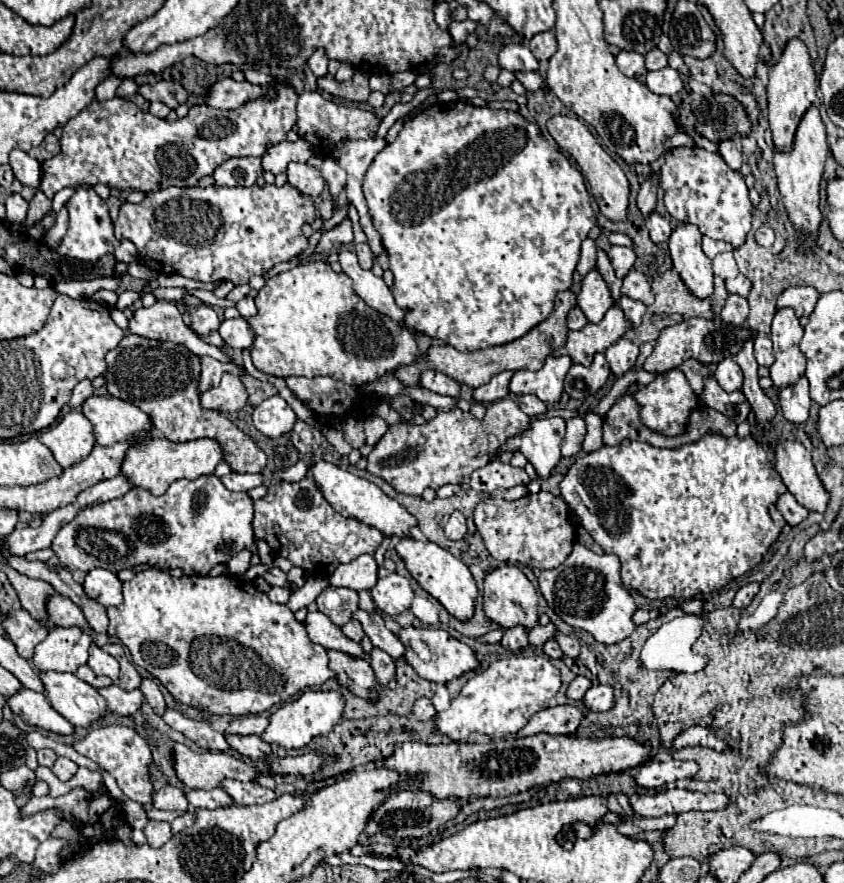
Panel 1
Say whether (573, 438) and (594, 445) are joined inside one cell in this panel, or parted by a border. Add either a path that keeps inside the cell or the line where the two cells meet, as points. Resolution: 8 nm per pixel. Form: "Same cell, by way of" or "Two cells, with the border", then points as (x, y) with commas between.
Two cells, with the border (580, 415), (583, 419), (586, 420), (587, 425), (587, 433), (586, 437), (584, 437), (584, 443), (582, 443), (582, 450)

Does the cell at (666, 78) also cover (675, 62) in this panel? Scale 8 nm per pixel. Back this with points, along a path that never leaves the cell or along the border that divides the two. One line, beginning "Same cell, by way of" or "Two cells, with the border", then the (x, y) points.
Two cells, with the border (668, 66), (672, 67), (672, 69), (680, 71), (685, 81), (685, 90)

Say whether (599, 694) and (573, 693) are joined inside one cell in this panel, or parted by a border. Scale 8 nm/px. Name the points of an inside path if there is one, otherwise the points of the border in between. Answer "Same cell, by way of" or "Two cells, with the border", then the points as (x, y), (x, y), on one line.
Two cells, with the border (582, 701), (583, 696), (586, 695), (588, 689), (591, 689), (593, 687), (593, 684), (595, 682)

